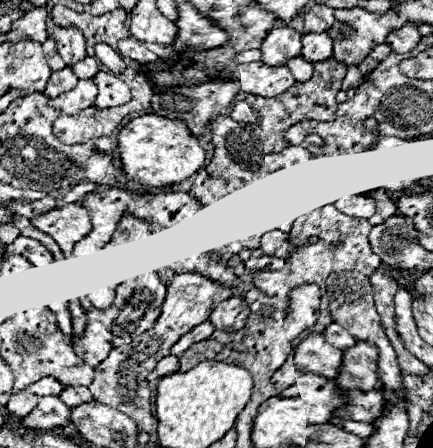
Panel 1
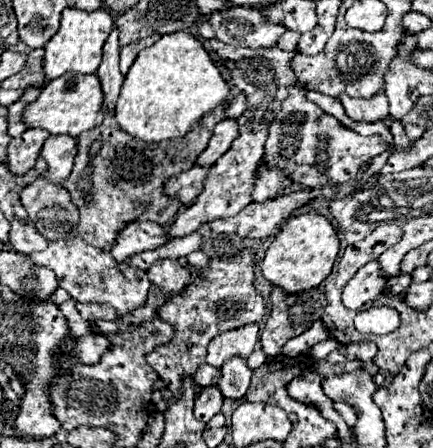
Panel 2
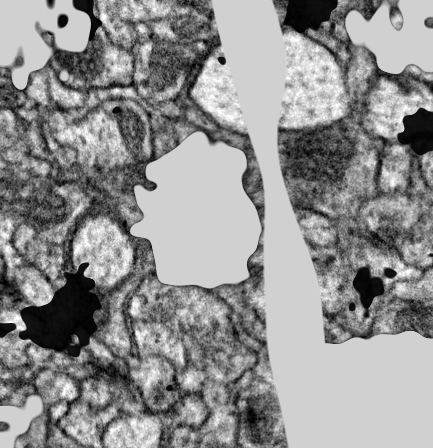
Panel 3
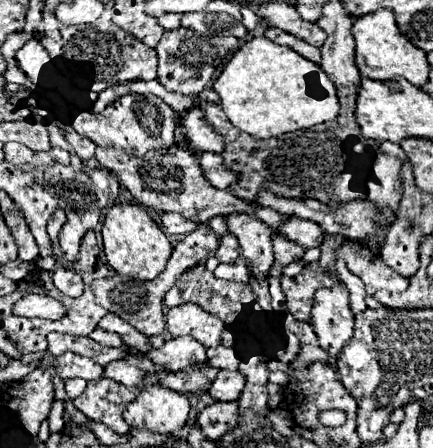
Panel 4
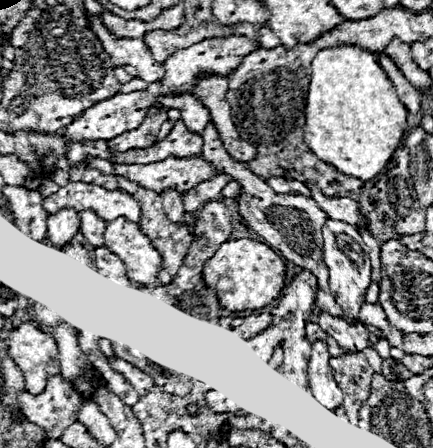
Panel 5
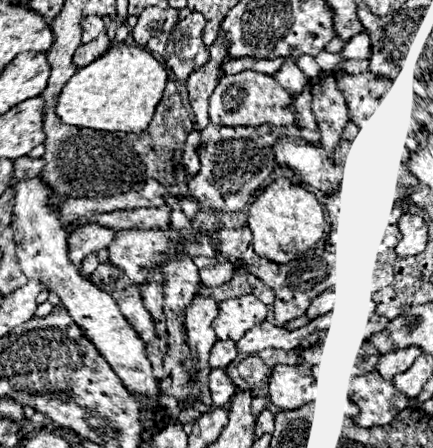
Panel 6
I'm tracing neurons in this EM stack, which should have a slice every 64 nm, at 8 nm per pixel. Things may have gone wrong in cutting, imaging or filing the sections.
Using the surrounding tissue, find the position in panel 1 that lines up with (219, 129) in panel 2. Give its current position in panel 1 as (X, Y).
(179, 353)

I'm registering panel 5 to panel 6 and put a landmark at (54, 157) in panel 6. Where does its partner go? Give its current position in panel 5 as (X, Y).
(269, 63)

